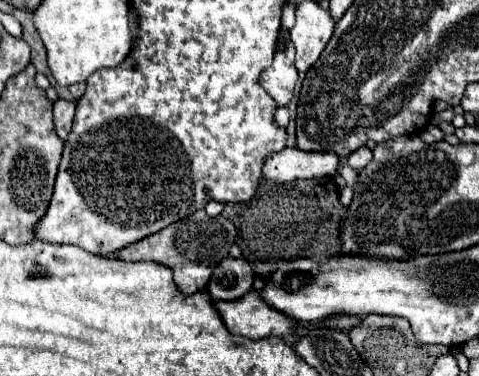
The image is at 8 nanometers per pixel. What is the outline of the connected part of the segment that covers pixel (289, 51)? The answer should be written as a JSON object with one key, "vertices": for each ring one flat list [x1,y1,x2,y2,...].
{"vertices":[[285,41,277,47,275,61,269,69,265,69,259,77,261,87,275,99,279,107,285,107,297,83,297,67,295,67,295,47,291,41]]}

